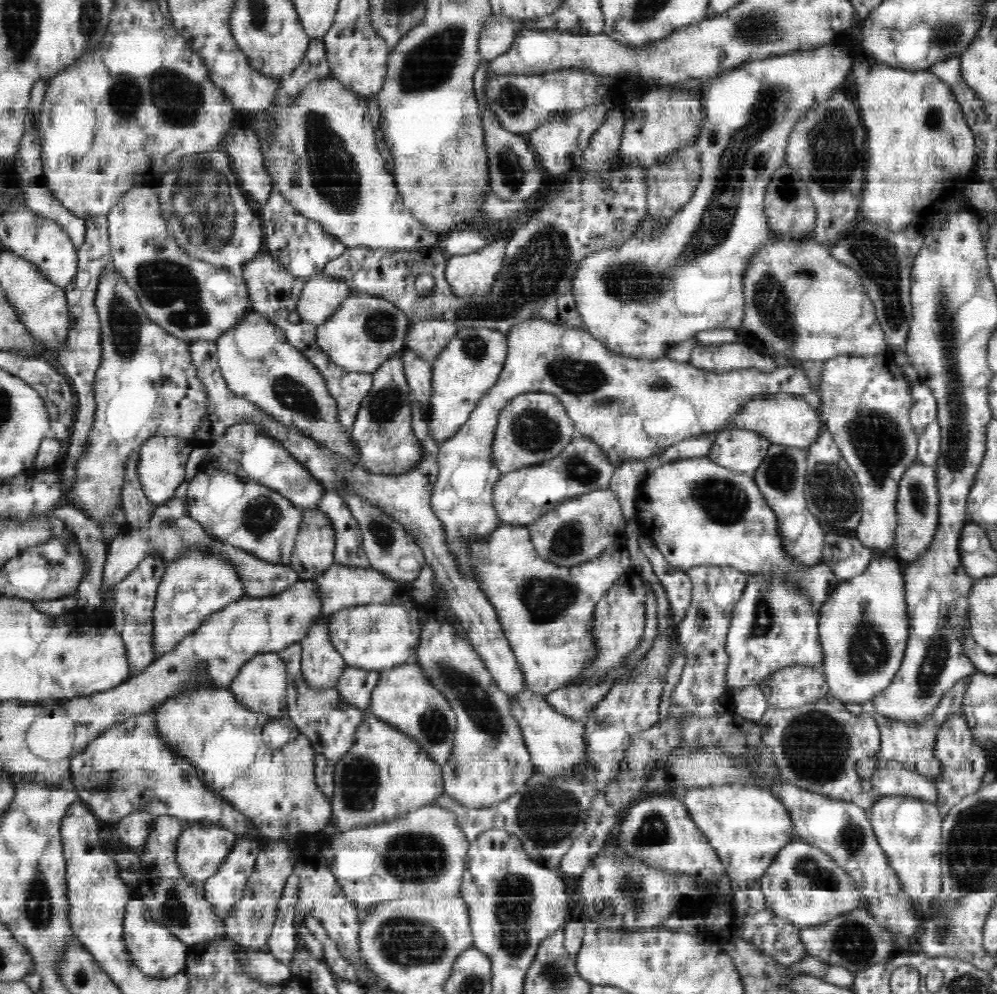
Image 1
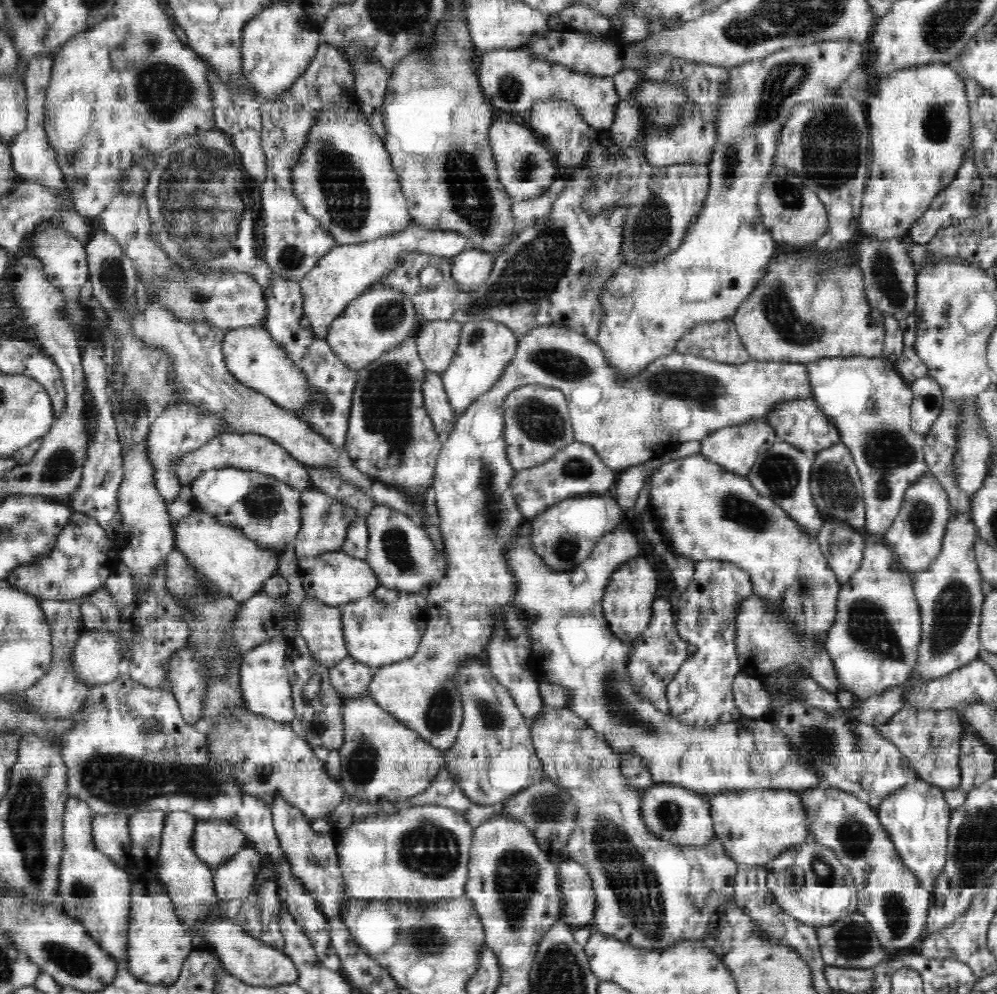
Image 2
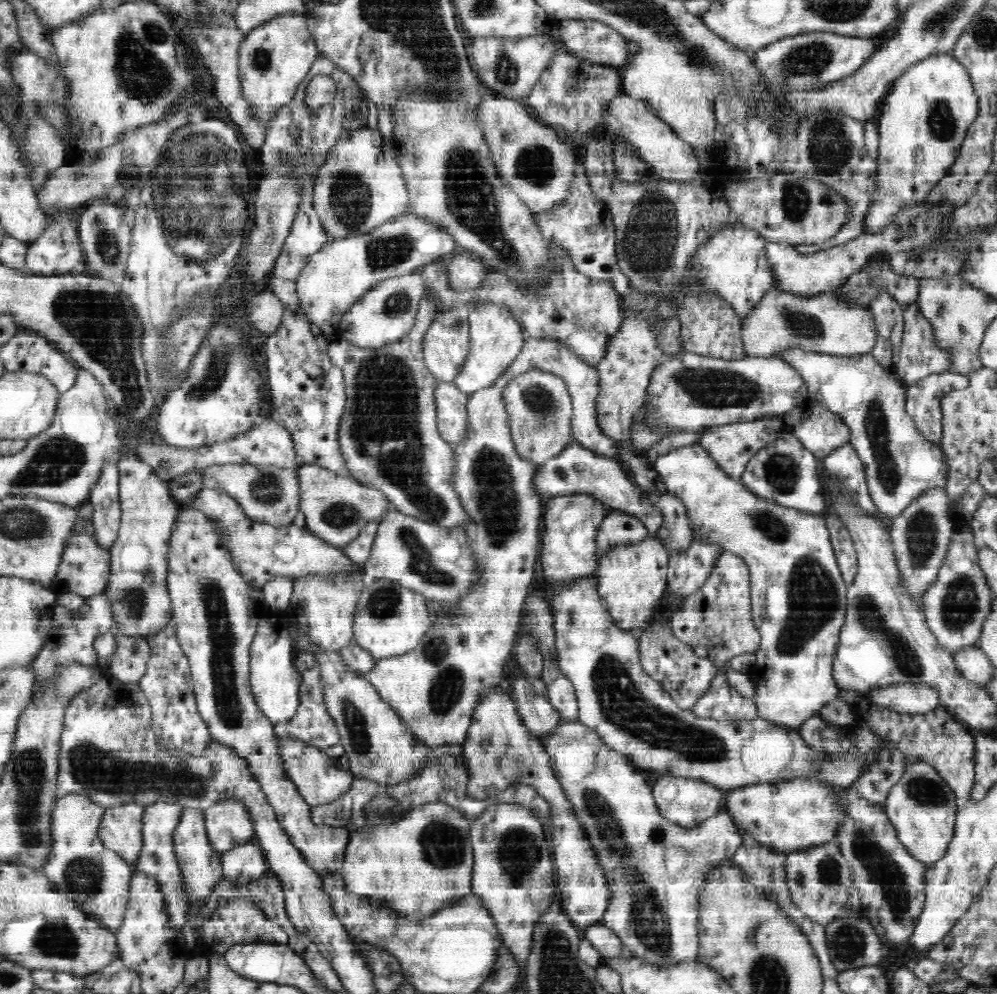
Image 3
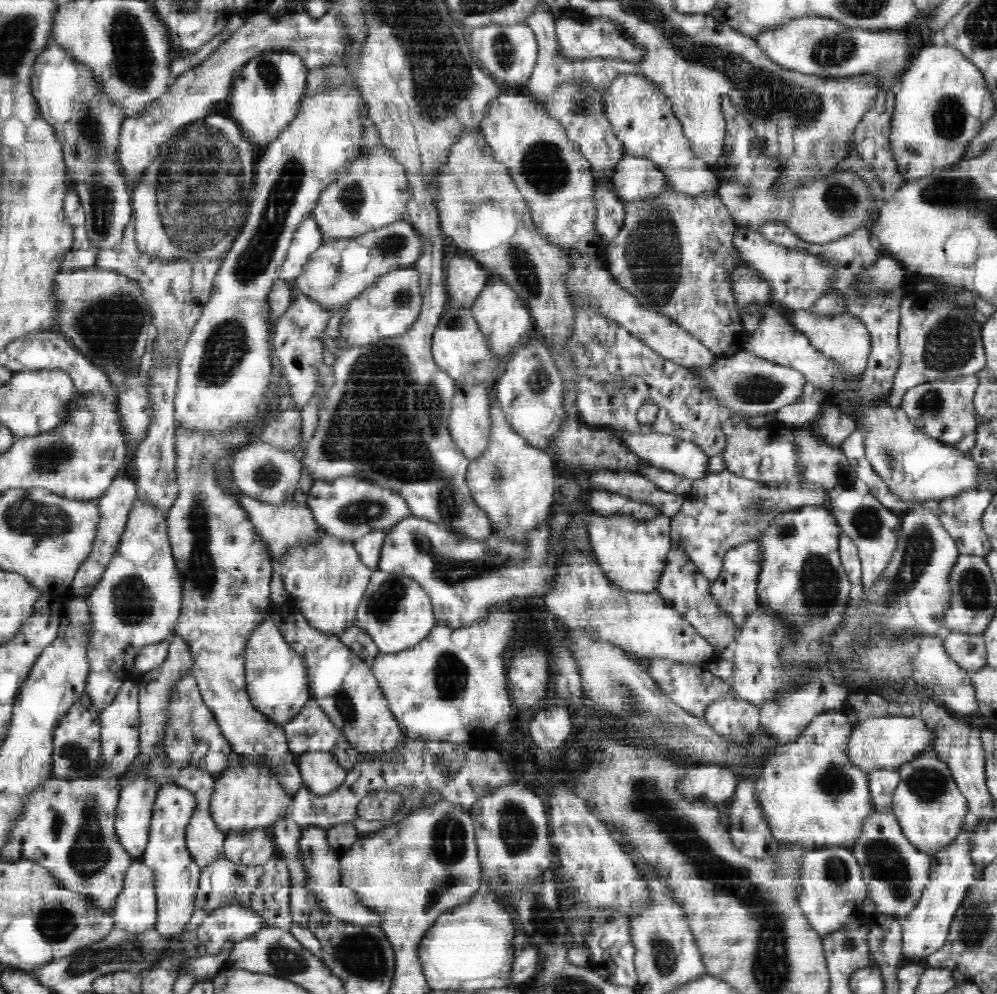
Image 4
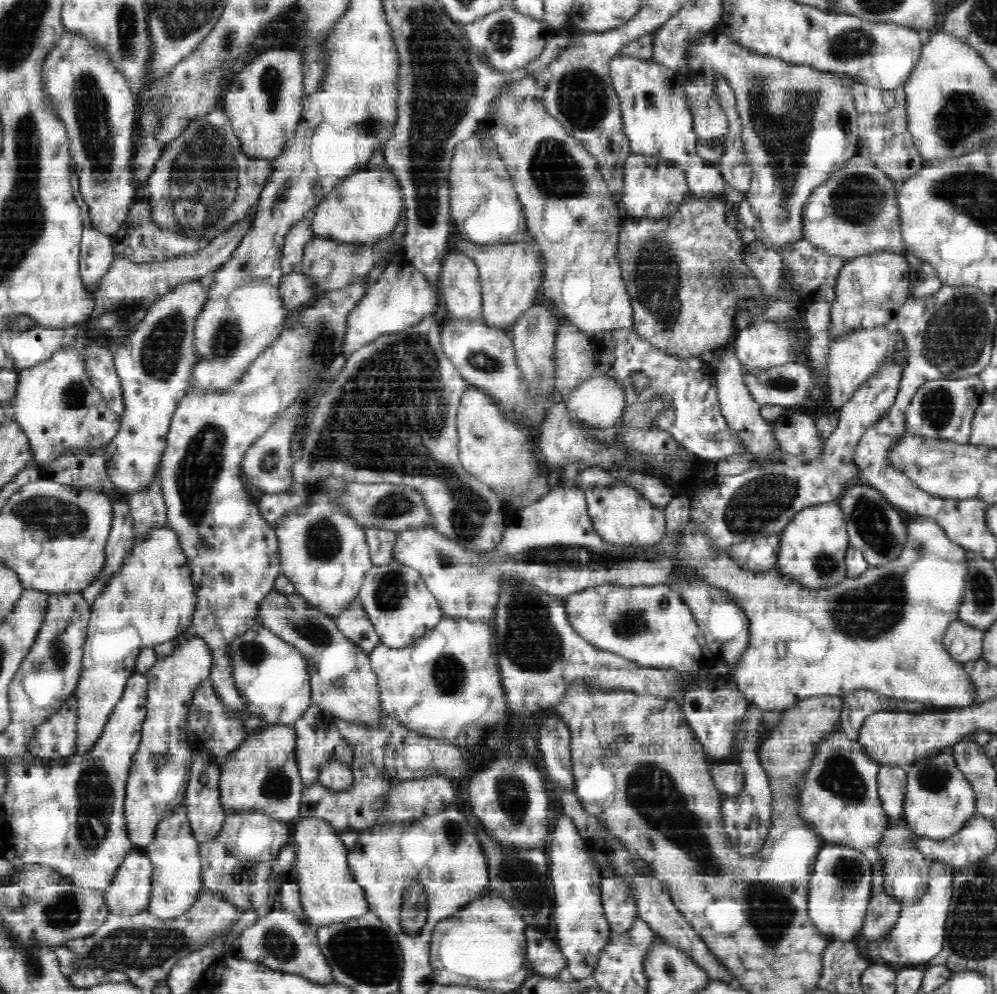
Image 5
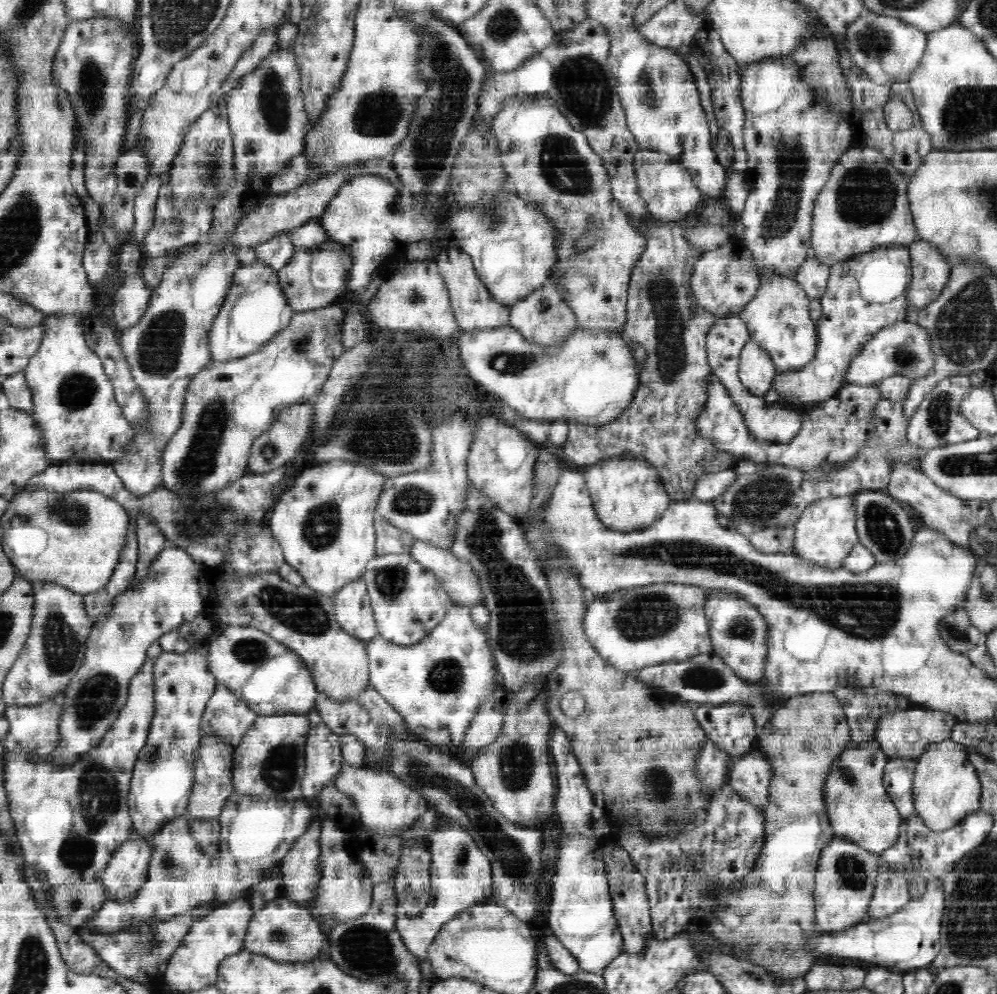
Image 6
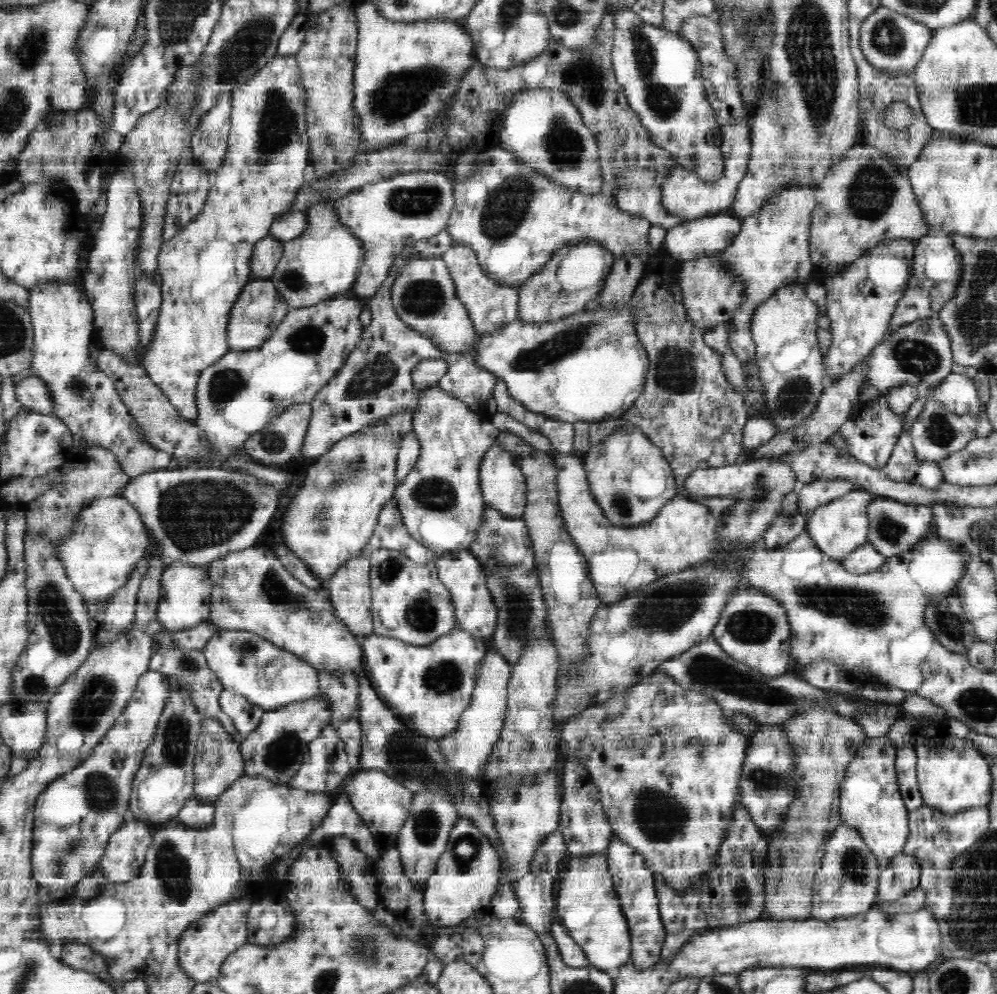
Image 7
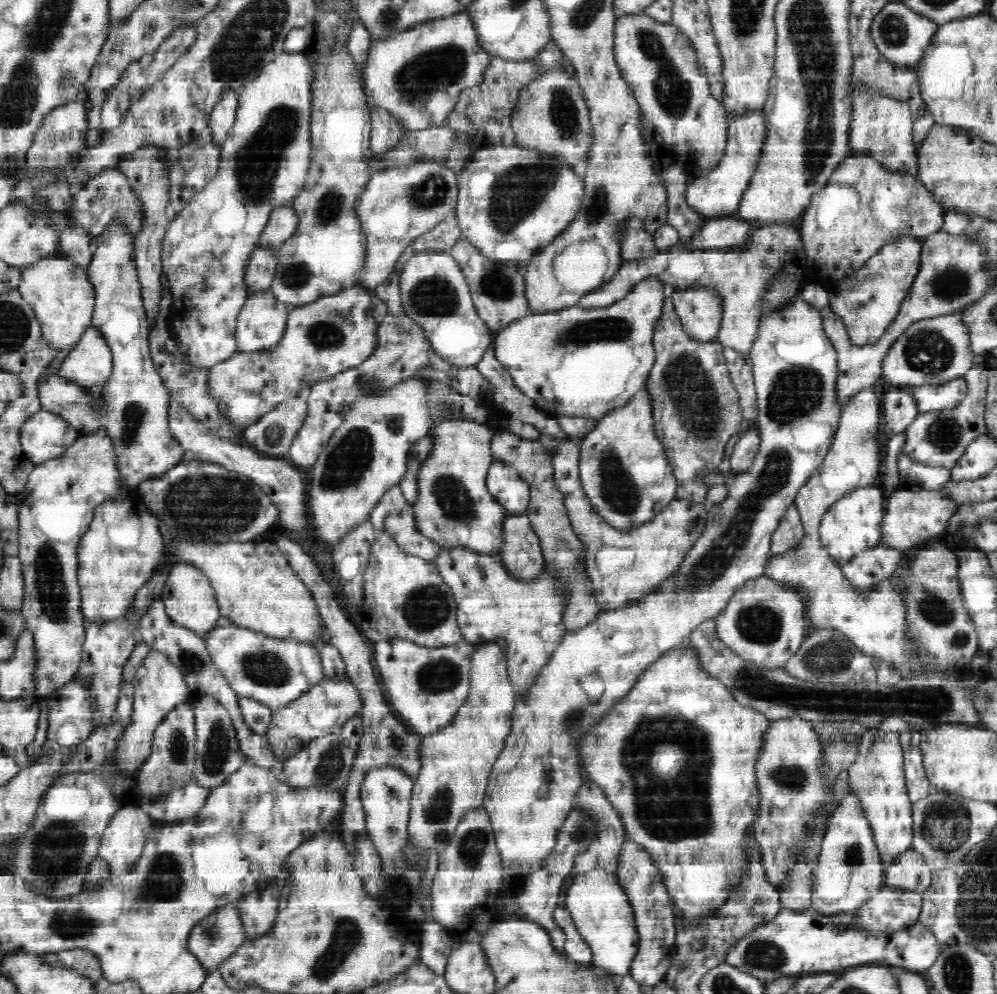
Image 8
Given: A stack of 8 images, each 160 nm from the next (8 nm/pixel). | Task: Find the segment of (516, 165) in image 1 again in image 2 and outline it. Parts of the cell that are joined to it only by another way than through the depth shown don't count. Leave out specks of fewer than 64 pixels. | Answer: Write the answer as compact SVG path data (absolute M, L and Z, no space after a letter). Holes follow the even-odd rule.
M504 112L504 116L496 116L496 122L492 122L489 141L497 164L498 176L502 178L506 192L510 192L509 195L514 201L522 202L522 200L540 196L548 190L556 174L556 168L550 162L556 162L556 160L554 160L554 154L548 150L547 143L544 143L544 139L540 142L536 132L530 132L528 128L514 124L514 120L510 120L508 114Z

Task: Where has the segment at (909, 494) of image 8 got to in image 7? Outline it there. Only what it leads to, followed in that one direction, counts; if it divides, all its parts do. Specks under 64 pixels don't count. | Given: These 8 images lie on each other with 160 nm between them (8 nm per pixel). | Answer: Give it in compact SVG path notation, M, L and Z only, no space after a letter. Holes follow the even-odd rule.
M874 496L868 506L869 536L872 545L882 556L898 556L902 552L912 551L924 536L933 534L934 509L930 505L912 505L890 497Z

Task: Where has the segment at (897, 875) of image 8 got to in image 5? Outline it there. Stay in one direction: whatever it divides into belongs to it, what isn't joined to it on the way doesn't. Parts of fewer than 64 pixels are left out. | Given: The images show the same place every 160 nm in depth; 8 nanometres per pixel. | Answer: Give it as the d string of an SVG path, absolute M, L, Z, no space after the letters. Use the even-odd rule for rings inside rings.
M882 890L870 899L860 936L878 942L898 921L903 910L901 902Z

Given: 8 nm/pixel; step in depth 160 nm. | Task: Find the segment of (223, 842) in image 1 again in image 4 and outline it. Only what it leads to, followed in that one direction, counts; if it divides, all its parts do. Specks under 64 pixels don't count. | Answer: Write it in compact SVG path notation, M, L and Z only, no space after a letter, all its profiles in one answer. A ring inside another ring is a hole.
M254 753L233 755L228 768L217 775L210 809L222 833L252 832L290 815L293 796L285 790L279 774L272 774L264 759Z

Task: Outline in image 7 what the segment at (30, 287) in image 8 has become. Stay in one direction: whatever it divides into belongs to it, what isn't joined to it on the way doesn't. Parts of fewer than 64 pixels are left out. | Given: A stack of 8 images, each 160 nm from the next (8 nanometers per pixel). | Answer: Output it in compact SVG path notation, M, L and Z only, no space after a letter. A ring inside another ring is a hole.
M48 279L34 285L28 292L34 334L30 371L44 380L52 391L56 404L53 415L64 420L73 434L71 453L81 454L92 446L111 450L119 467L130 479L146 472L166 469L172 455L140 441L140 434L132 429L133 418L114 387L114 381L91 359L89 344L95 337L94 310L83 286L74 281Z

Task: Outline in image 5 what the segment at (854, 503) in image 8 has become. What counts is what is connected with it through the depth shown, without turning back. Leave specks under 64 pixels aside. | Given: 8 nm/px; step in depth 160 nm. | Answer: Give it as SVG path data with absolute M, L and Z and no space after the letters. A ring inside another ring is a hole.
M838 501L810 506L797 512L793 519L781 530L780 552L774 568L779 568L787 578L800 579L802 585L810 589L820 589L847 577L845 554L850 547L848 523Z

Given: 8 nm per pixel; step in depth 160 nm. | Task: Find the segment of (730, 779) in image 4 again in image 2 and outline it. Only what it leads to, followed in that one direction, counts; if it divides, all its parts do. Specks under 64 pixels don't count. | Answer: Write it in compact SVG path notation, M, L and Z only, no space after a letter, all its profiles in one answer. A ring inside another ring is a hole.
M658 783L645 790L645 798L642 800L643 816L648 823L651 832L657 834L662 841L680 846L706 847L716 836L713 830L713 808L711 801L706 802L706 798L702 798L700 794L696 794L694 790L684 790L680 785L672 785L669 783Z

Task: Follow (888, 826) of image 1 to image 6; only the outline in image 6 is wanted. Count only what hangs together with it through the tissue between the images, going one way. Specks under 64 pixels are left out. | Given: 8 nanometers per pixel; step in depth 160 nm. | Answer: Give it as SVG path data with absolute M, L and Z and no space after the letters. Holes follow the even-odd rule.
M951 738L927 745L926 752L916 759L913 777L913 800L918 815L932 831L943 832L944 829L964 820L964 817L981 808L981 778L965 746Z

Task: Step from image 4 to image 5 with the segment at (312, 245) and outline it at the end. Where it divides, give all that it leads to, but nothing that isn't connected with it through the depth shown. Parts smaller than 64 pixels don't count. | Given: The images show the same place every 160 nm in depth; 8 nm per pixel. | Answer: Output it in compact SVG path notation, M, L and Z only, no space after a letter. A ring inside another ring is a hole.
M308 216L288 230L279 256L279 266L282 272L294 272L294 268L303 262L304 248L315 236L311 223L312 218Z

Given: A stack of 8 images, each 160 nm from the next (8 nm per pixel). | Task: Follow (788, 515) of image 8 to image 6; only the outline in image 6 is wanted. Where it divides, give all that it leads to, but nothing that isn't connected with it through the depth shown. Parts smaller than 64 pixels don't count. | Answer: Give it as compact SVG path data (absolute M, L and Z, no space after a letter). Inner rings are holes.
M794 523L768 525L758 532L751 533L749 543L761 552L788 553L792 551L795 543L794 531Z

